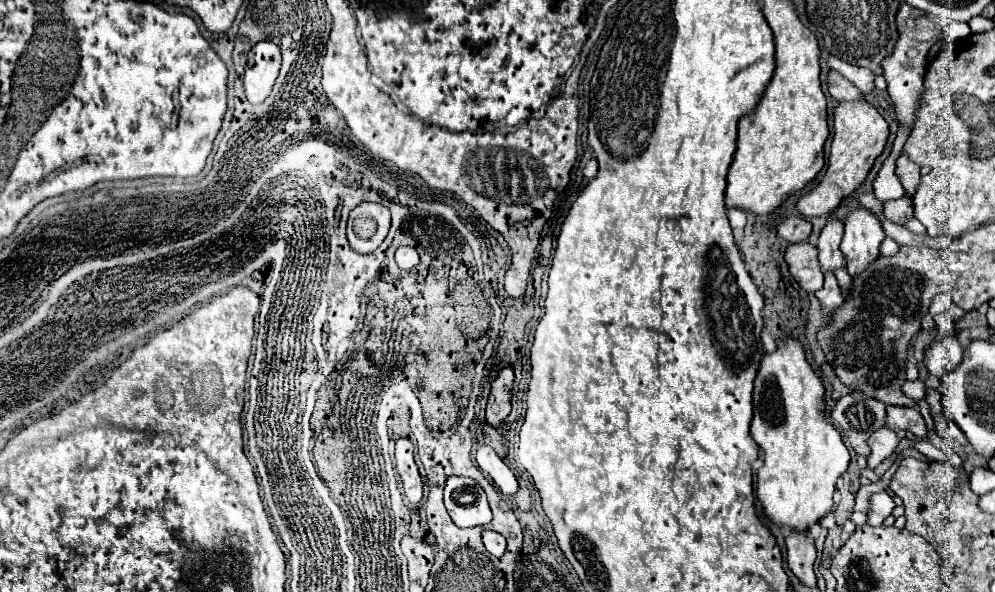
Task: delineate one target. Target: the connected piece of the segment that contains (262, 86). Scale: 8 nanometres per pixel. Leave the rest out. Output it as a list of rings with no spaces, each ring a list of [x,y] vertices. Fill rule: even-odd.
[[[259,41],[247,57],[245,95],[251,103],[261,103],[271,93],[281,67],[281,49],[271,41]]]

